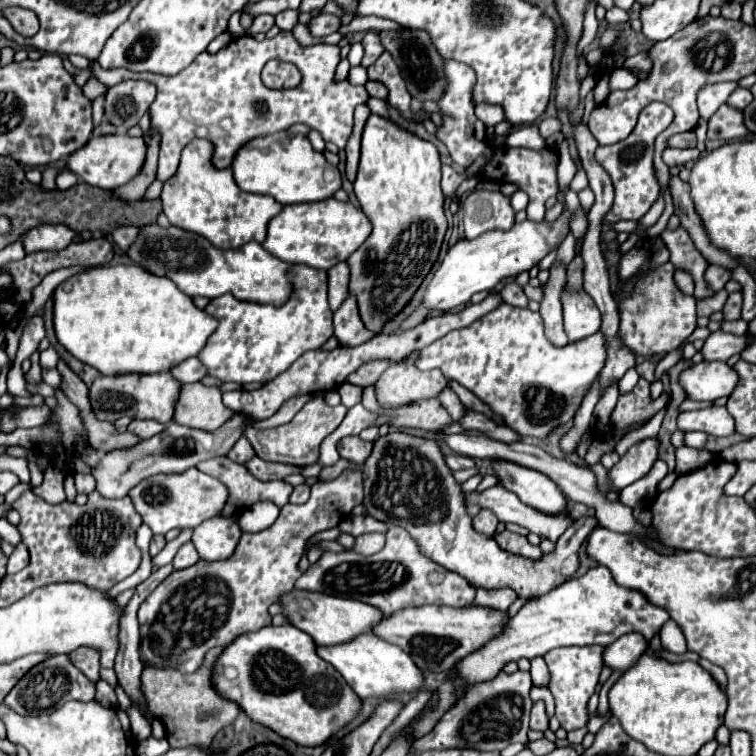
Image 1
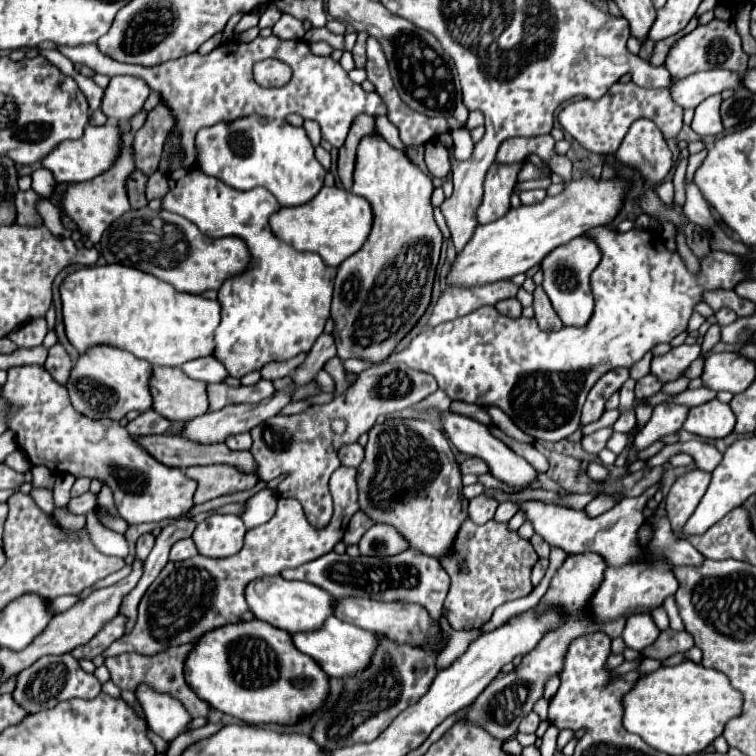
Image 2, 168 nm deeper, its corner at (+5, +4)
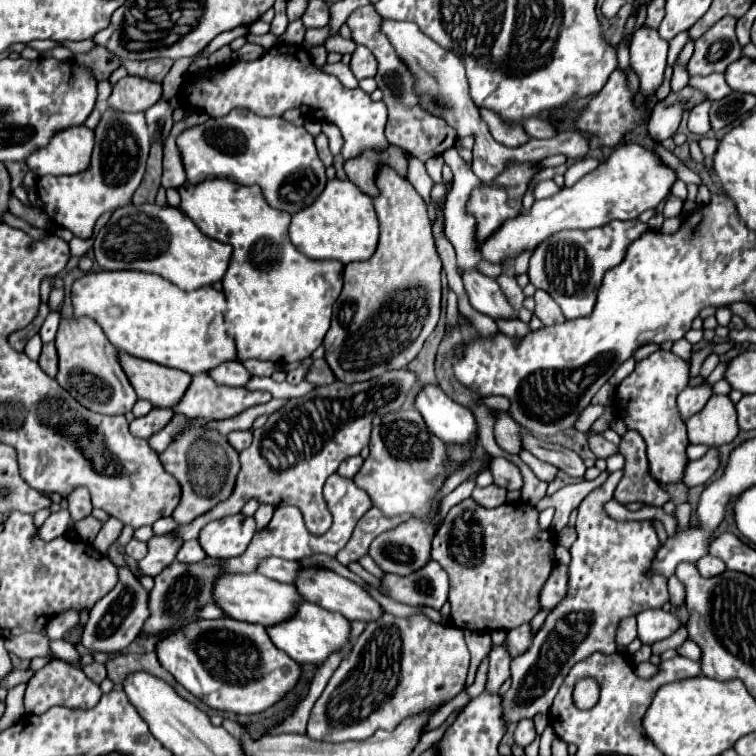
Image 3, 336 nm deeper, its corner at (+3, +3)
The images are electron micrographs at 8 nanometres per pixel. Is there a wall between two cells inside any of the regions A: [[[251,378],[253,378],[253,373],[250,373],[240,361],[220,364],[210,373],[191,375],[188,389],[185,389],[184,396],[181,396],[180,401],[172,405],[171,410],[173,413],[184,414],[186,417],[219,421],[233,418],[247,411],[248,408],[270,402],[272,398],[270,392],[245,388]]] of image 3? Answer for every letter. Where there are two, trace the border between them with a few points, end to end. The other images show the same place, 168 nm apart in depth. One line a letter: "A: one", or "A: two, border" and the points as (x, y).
A: two, border (209, 373), (218, 383), (244, 387)

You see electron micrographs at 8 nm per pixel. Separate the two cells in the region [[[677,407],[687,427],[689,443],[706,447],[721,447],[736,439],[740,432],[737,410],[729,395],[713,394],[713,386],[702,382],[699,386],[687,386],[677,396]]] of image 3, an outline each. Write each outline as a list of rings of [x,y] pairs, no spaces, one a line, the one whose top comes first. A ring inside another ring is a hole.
[[[702,382],[699,386],[687,386],[677,396],[677,407],[682,420],[688,420],[692,415],[697,414],[706,406],[706,403],[713,395],[713,386]]]
[[[713,394],[706,406],[685,420],[689,443],[721,447],[736,439],[740,432],[737,410],[729,395]]]

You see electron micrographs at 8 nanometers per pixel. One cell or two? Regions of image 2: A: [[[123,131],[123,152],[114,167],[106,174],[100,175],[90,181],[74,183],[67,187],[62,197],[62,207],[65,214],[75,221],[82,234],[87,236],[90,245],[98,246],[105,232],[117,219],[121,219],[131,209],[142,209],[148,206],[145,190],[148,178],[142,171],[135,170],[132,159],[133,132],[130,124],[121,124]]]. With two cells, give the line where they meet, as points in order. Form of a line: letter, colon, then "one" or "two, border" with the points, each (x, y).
A: two, border (134, 170), (126, 177), (124, 183), (126, 196), (131, 208)

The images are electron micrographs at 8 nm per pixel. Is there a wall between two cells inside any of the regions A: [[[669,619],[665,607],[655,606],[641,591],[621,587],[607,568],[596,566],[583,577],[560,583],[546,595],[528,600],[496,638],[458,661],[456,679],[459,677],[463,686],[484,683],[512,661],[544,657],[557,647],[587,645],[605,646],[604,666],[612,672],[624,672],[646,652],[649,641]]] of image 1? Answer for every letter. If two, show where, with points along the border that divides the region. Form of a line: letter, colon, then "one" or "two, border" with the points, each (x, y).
A: two, border (648, 642), (639, 633), (633, 631), (622, 634), (605, 646)

